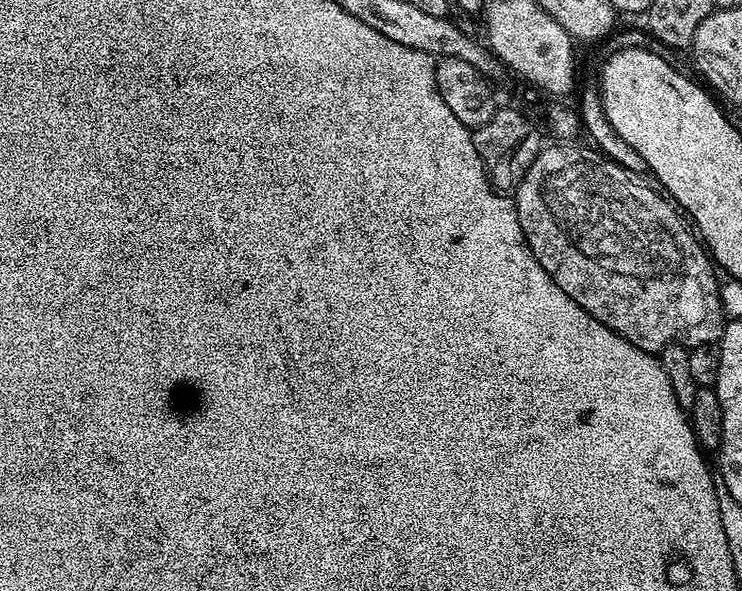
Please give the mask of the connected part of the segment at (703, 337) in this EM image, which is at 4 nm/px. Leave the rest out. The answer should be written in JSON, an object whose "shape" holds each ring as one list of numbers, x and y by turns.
{"shape":[[541,147,530,170,526,170,522,182,514,190,518,222,522,226,522,234,530,246,534,258,542,266,542,270,546,270,546,274,550,274,550,278,554,278,554,282,558,282,558,286,562,286,562,290,566,290,566,294,570,294,570,298,574,298,574,302,578,302,578,306,582,306,582,310,586,310,586,314,598,318,598,322,602,322,607,328,614,330,622,338,626,338,626,342,638,346,638,350,656,354,668,344,682,344,689,350,698,347,699,344,716,344,724,332,726,323,724,307,720,305,720,280,718,275,716,276,717,269,714,267,711,255,698,239,697,233,686,223,685,217,655,187,652,189,647,188,644,184,639,184,636,181,639,179,633,178,628,169,621,168,619,164,608,159,595,147,552,147,556,148]]}

